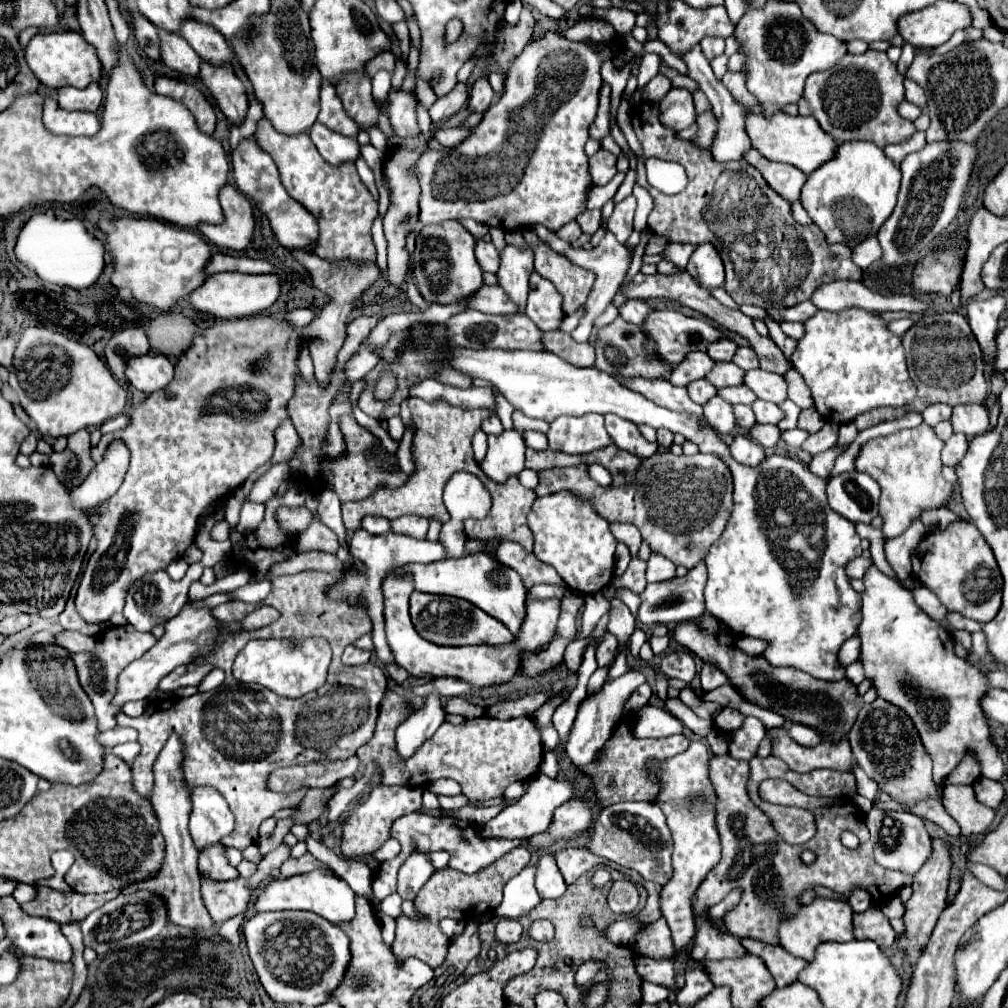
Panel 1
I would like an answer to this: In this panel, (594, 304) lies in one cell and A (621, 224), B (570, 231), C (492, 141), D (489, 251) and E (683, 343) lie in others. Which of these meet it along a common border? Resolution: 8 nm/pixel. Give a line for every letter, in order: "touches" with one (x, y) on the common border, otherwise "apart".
A: touches (613, 233)
B: touches (561, 238)
C: touches (545, 228)
D: apart
E: apart

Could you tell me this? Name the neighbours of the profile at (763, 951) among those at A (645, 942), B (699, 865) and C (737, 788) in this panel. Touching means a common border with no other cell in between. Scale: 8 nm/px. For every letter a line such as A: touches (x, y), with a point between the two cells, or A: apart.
A: apart
B: apart
C: touches (754, 938)

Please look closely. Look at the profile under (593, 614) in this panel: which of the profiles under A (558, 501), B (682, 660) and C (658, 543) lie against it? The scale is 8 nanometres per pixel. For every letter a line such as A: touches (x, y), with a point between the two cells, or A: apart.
A: touches (592, 593)
B: apart
C: apart

